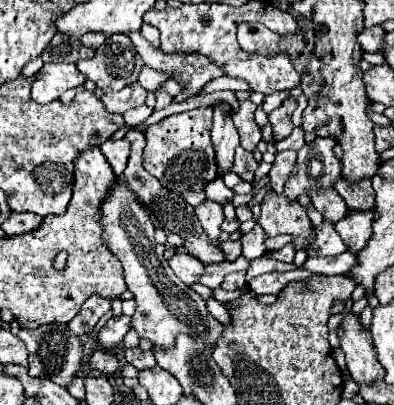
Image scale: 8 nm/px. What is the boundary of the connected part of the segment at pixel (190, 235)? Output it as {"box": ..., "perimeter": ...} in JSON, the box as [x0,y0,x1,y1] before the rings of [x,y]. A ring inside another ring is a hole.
{"box":[123,126,223,264],"perimeter":[[[125,126],[127,128],[127,134],[125,138],[131,142],[131,156],[129,156],[129,162],[127,162],[127,168],[123,172],[123,180],[125,180],[125,186],[129,186],[129,190],[133,190],[133,194],[137,194],[137,198],[145,204],[145,208],[159,220],[163,222],[163,226],[169,230],[169,232],[175,232],[179,234],[183,240],[185,240],[185,246],[189,248],[189,254],[193,254],[195,258],[201,258],[203,264],[213,264],[213,262],[221,262],[223,260],[223,254],[219,254],[217,248],[213,248],[211,240],[207,238],[205,230],[201,228],[201,222],[197,222],[197,216],[195,216],[195,208],[191,204],[187,204],[179,194],[173,194],[169,190],[165,190],[157,178],[153,178],[141,164],[141,154],[143,154],[143,148],[145,148],[145,136],[143,132],[131,128],[131,126]]]}

